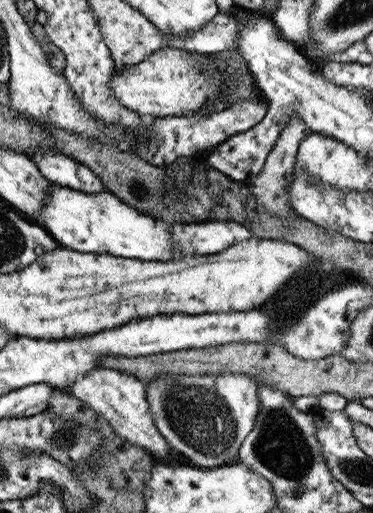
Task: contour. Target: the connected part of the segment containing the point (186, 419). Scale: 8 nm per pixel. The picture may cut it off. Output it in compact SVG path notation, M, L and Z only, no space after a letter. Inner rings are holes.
M153 371L152 379L146 383L145 396L149 403L150 415L153 417L154 425L157 425L158 431L164 436L164 439L169 443L172 449L182 453L189 463L201 468L218 467L230 462L235 462L239 459L239 449L243 444L245 437L252 431L254 427L257 413L261 410L259 407L259 399L257 396L257 383L249 375L243 373L222 372L219 374L203 375L188 375L188 374L160 374Z

